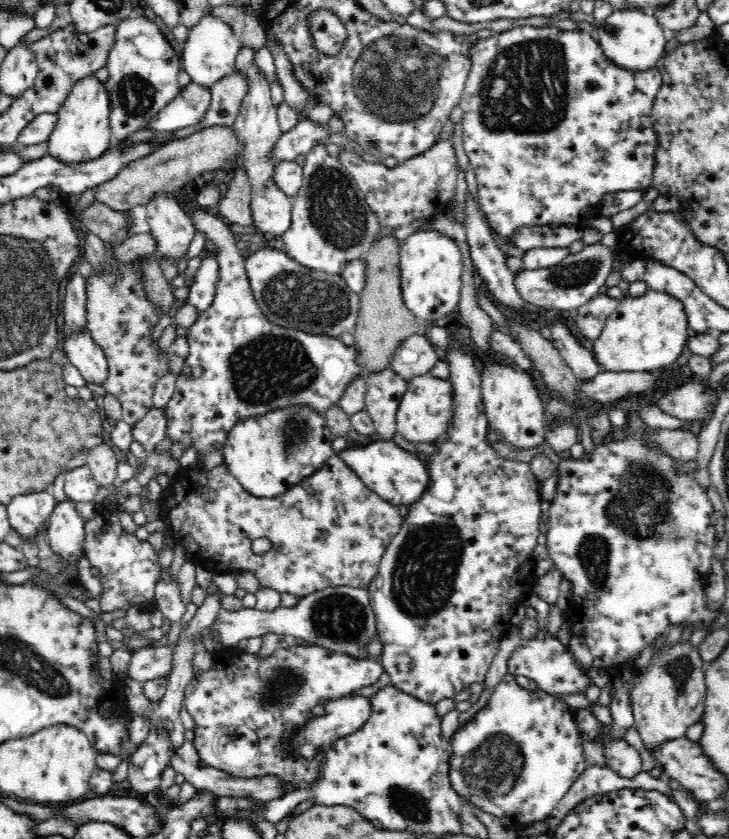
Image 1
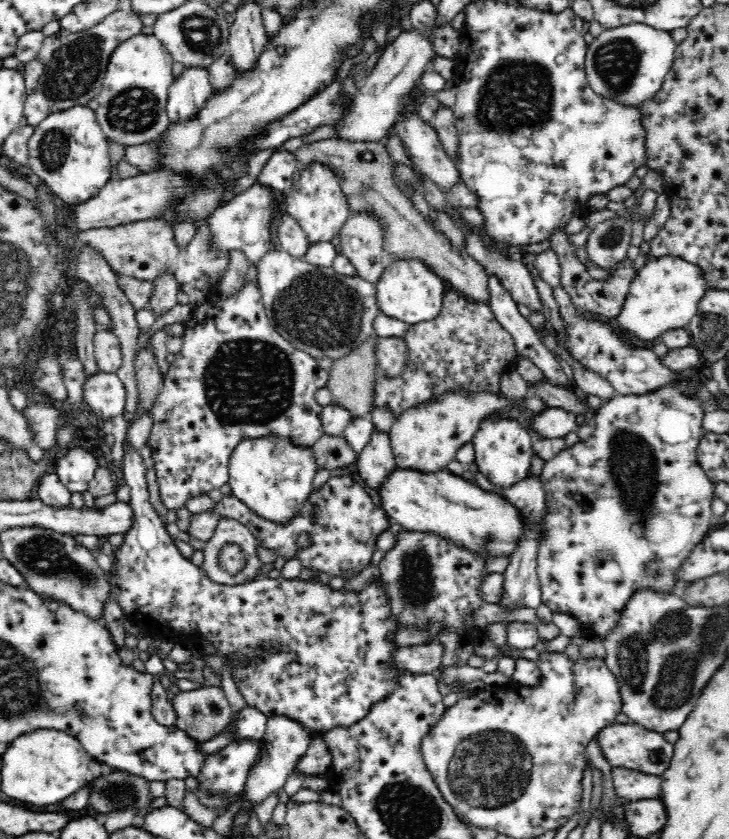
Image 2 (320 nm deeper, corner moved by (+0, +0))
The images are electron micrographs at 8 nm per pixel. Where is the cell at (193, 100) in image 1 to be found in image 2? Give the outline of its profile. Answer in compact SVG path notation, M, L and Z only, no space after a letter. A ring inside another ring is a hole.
M185 68L167 92L167 115L171 124L198 118L214 89L206 68Z

